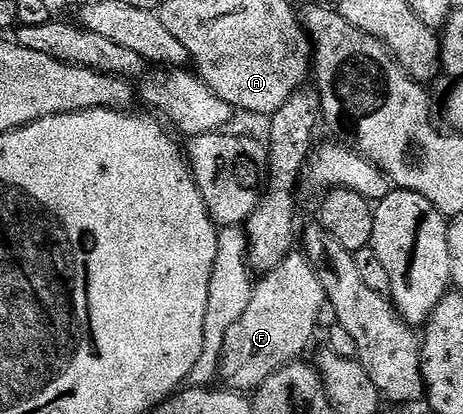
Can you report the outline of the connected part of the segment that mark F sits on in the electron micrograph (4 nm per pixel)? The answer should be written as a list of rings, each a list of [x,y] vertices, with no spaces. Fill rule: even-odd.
[[[287,255],[275,269],[252,288],[250,305],[246,313],[226,329],[226,341],[220,354],[219,382],[227,390],[241,393],[255,392],[266,377],[278,373],[280,367],[299,360],[300,355],[318,334],[318,312],[326,302],[322,281],[318,281],[316,268],[307,255]]]

